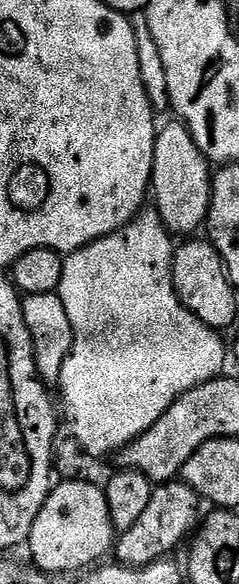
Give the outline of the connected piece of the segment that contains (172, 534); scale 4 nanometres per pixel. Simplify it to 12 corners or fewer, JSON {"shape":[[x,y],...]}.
{"shape":[[183,479],[153,487],[146,511],[115,541],[115,563],[171,557],[202,516]]}

